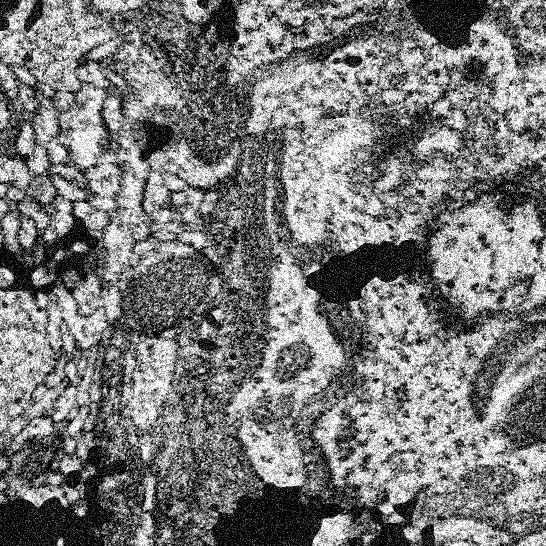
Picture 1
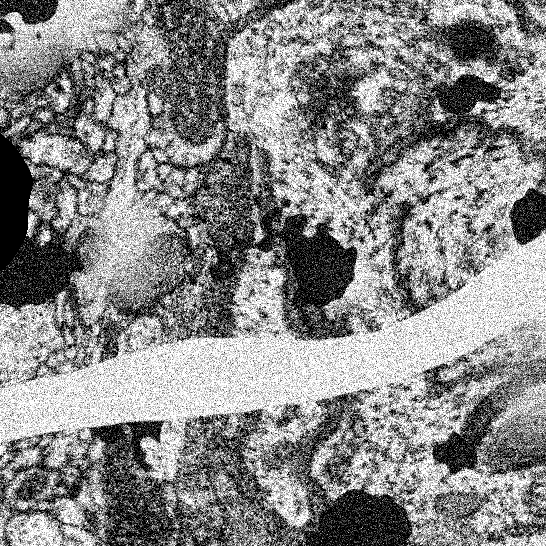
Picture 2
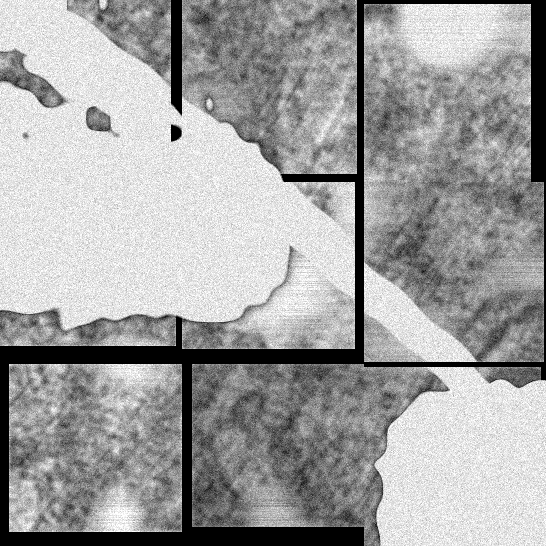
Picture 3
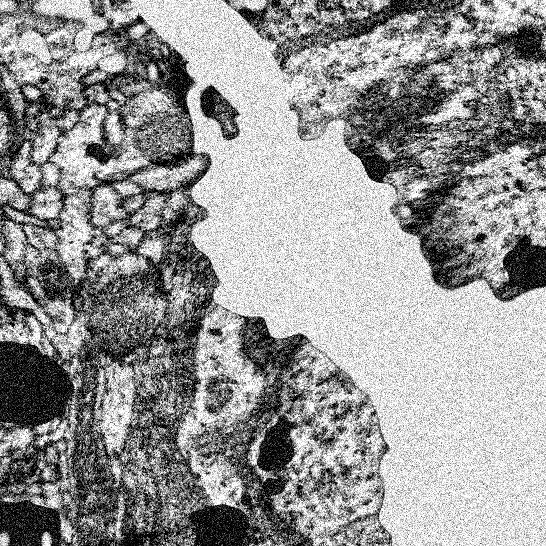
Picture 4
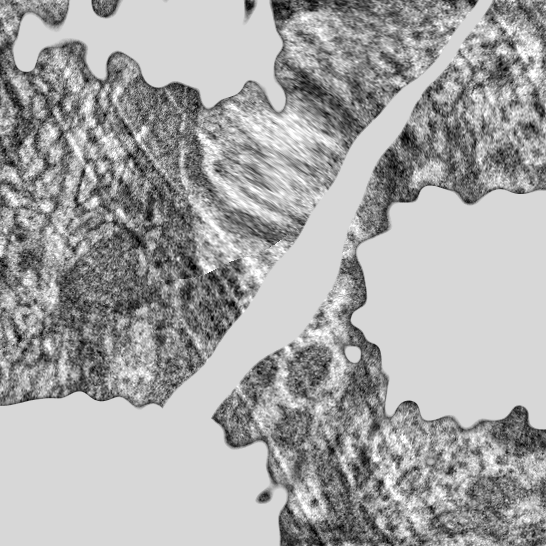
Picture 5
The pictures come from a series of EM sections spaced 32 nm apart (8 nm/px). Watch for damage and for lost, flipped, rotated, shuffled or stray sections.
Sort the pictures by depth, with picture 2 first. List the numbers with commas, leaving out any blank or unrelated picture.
2, 4, 1, 5, 3

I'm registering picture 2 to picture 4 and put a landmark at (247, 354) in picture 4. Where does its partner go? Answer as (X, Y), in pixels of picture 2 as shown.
(297, 320)

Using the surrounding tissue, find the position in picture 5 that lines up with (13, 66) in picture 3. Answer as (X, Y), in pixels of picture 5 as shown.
(41, 71)

